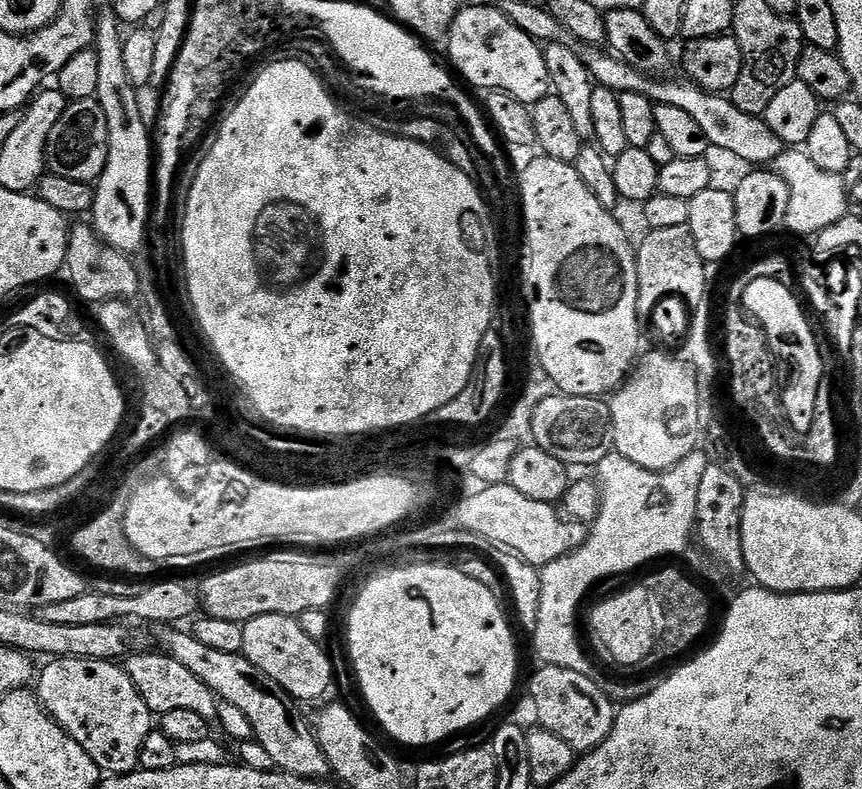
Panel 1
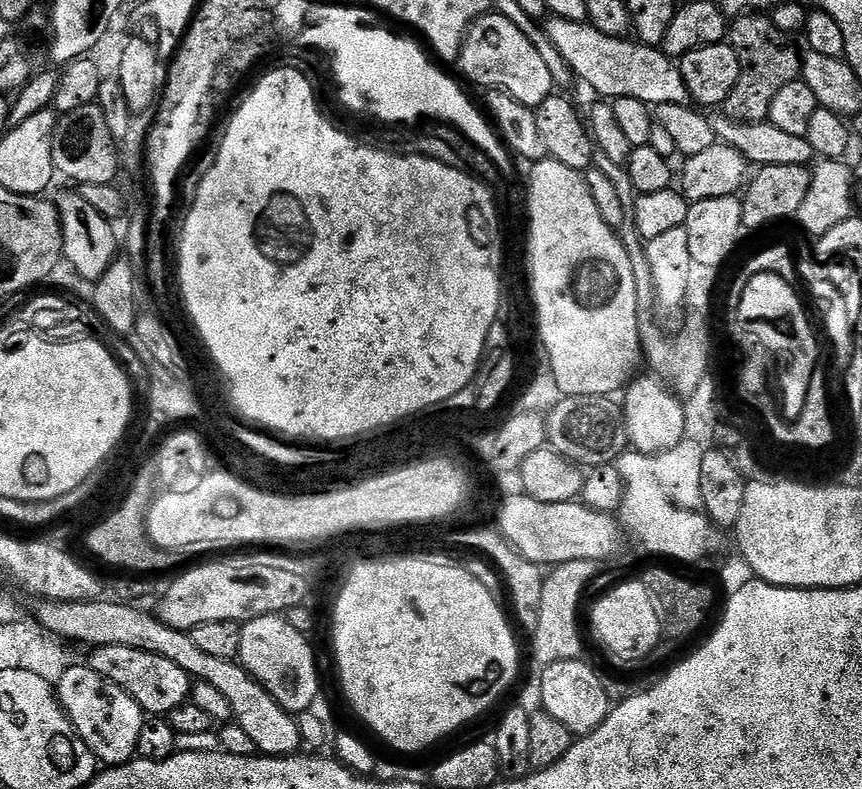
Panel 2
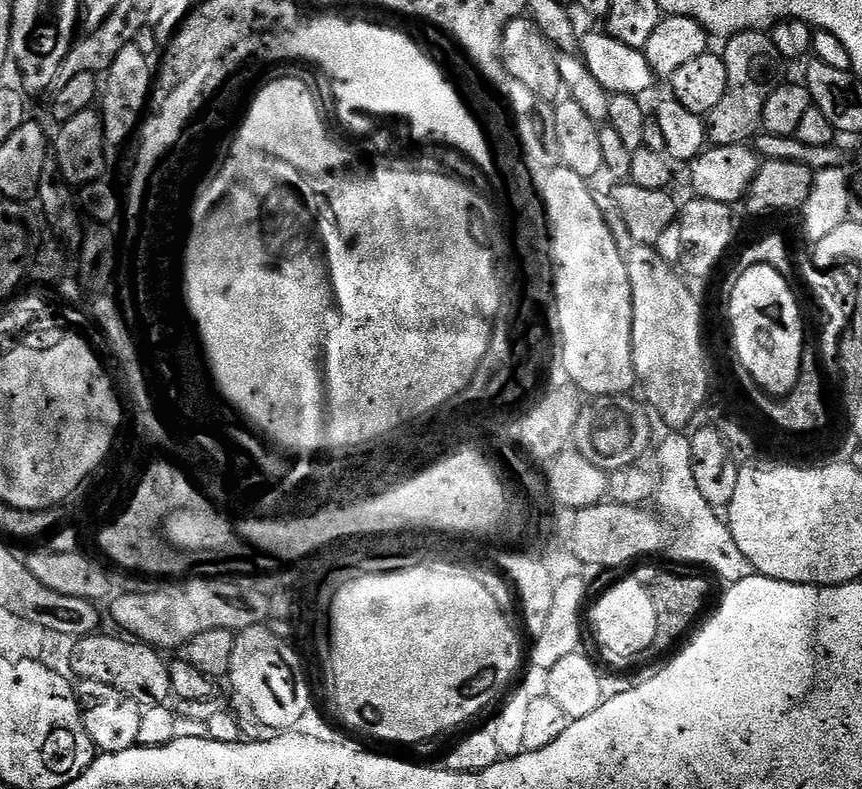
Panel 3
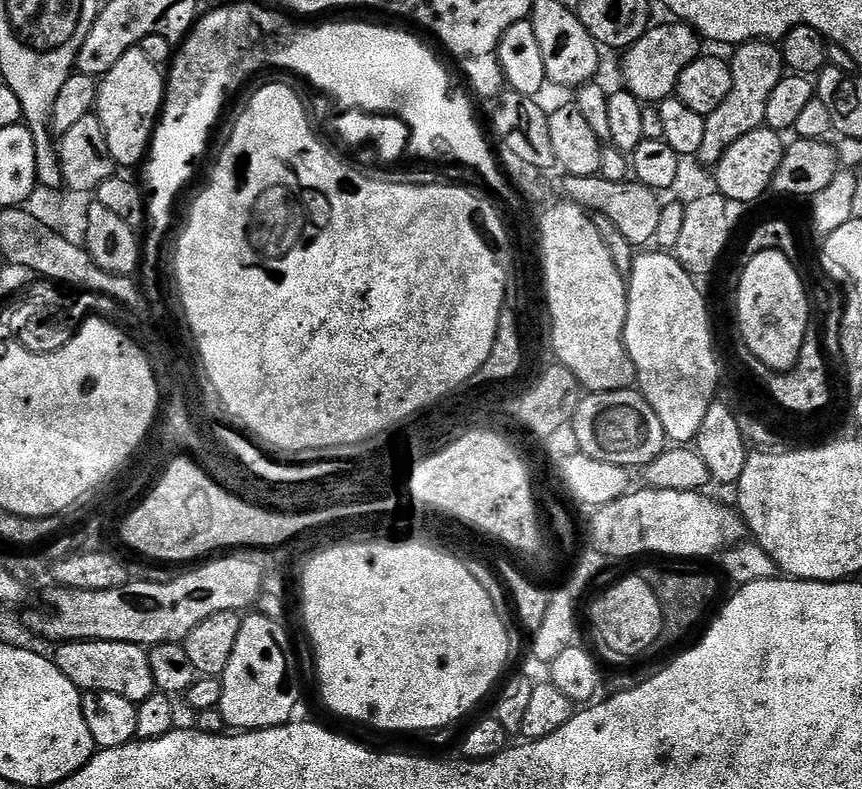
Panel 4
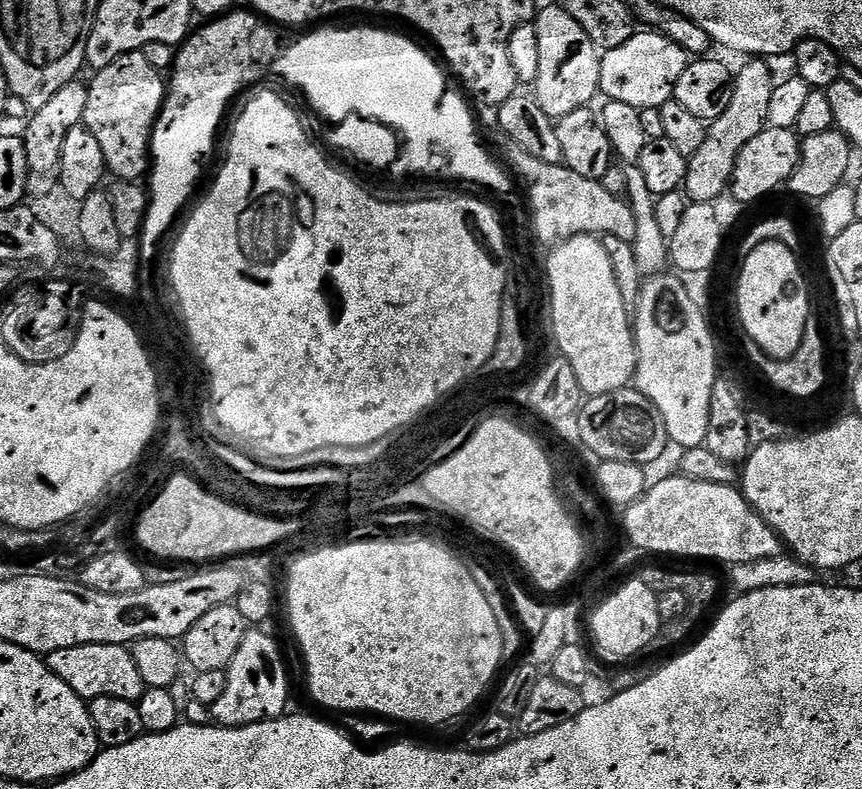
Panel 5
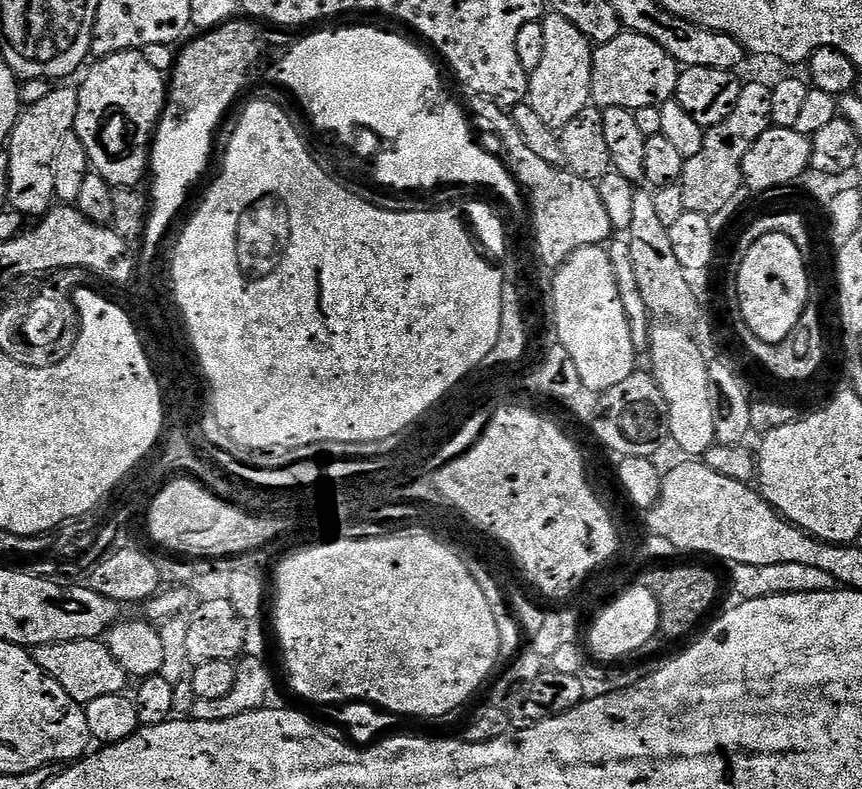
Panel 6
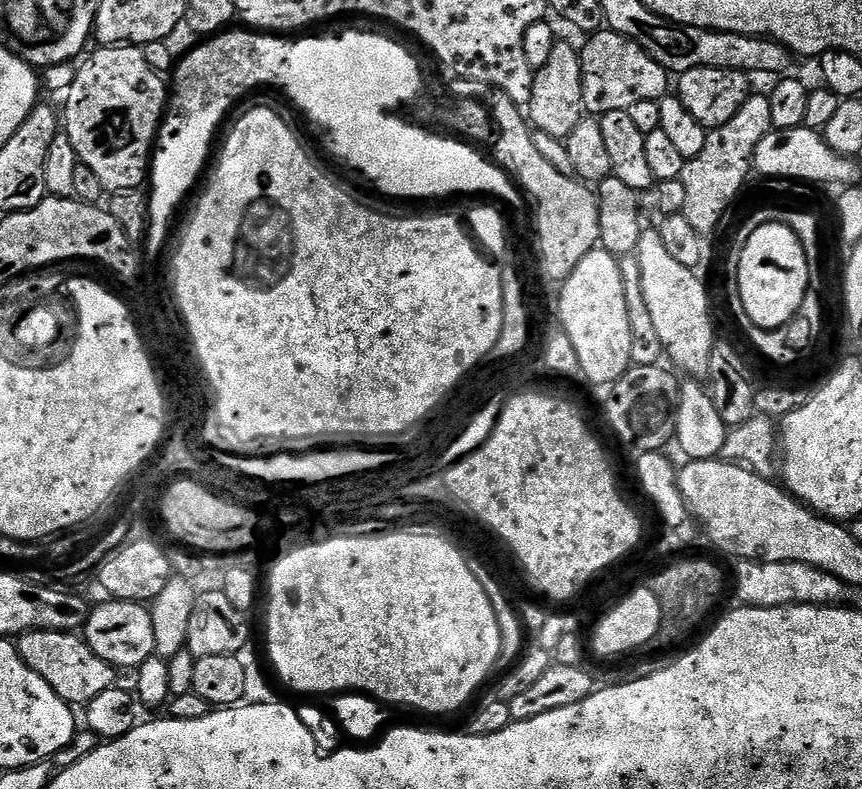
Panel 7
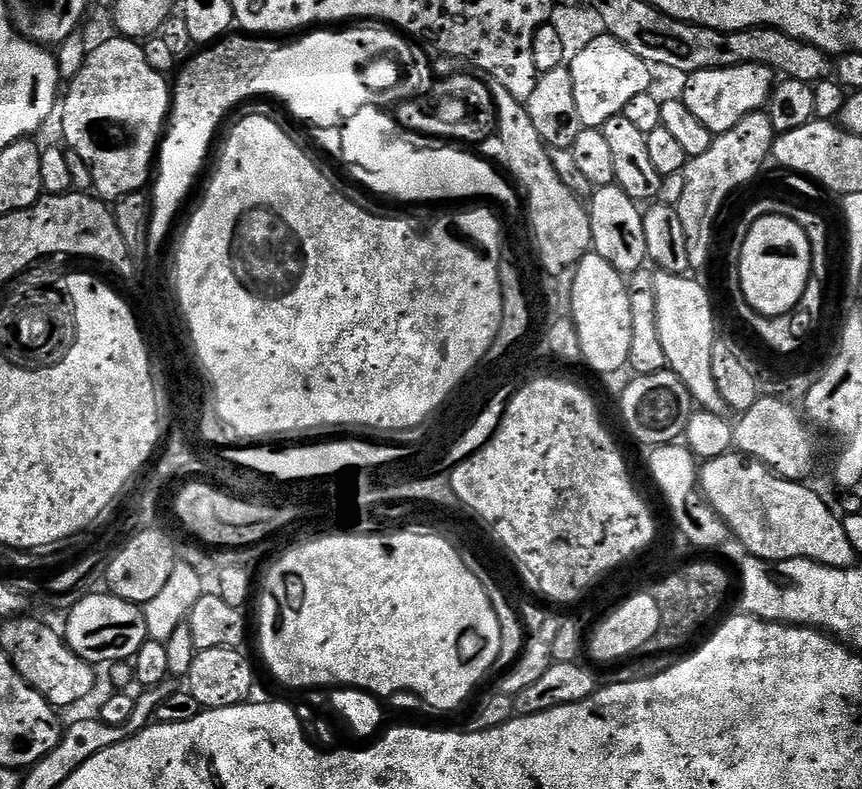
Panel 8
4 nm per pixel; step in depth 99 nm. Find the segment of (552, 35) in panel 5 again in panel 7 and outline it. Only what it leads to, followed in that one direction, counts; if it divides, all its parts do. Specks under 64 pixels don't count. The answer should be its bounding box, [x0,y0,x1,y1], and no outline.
[526,42,585,140]

